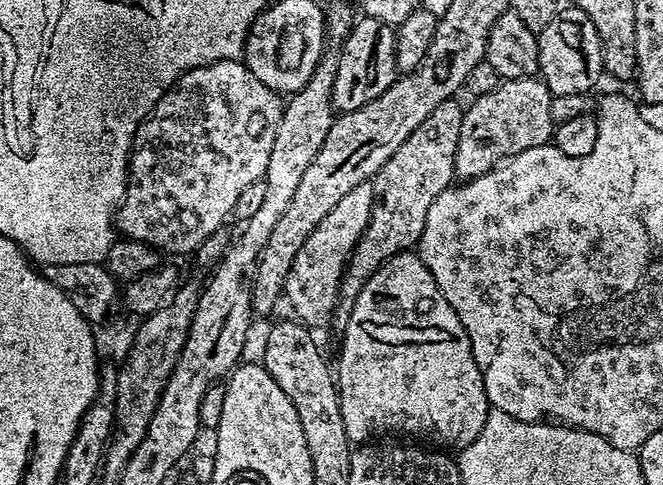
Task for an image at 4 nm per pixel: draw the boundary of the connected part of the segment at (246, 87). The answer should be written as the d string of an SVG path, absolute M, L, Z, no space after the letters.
M215 60L213 64L206 64L202 68L195 68L185 72L176 79L175 84L169 88L168 93L154 106L154 110L138 126L136 137L132 143L132 154L128 158L128 185L124 191L124 199L116 210L114 224L120 228L129 240L137 240L140 243L151 245L161 253L165 252L188 252L195 253L210 234L214 234L220 228L225 227L224 219L231 217L235 210L235 203L241 197L242 190L251 183L263 181L266 170L270 166L270 150L274 150L274 138L278 134L278 122L282 122L285 101L281 93L270 90L240 60Z

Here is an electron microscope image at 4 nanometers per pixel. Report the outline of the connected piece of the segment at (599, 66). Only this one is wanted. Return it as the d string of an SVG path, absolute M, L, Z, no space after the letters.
M561 7L556 13L554 22L546 26L537 35L539 79L552 91L553 96L562 94L591 93L591 88L605 75L604 47L600 41L598 30L594 30L594 22L590 22L590 14L581 8Z

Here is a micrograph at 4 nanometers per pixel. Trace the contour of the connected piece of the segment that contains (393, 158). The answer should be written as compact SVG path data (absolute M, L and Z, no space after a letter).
M453 98L437 106L390 154L390 162L378 170L378 174L371 181L376 201L372 203L371 220L362 234L362 238L354 246L348 266L344 270L344 278L340 281L340 301L336 304L334 324L337 329L344 329L348 324L350 314L354 310L354 302L366 286L366 282L379 268L392 256L401 252L415 249L422 238L422 230L426 226L426 214L430 214L430 205L434 198L442 194L453 183L456 176L456 151L458 138L462 130L464 108L459 104L459 99Z

